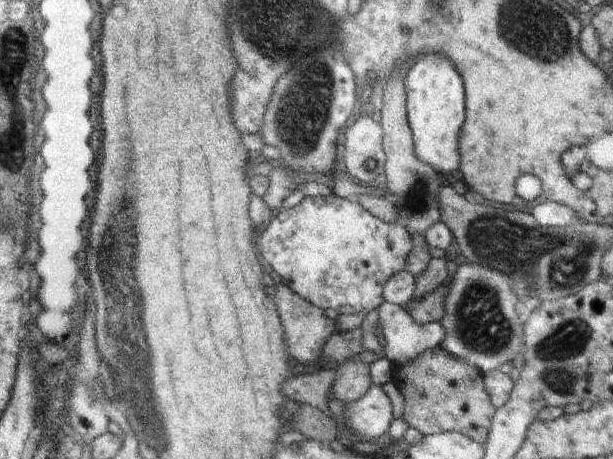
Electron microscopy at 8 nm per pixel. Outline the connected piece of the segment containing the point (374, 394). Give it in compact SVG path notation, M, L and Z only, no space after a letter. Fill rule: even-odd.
M373 384L367 389L365 396L341 406L344 406L343 414L338 417L363 443L383 436L394 419L389 397L381 394L380 388Z

